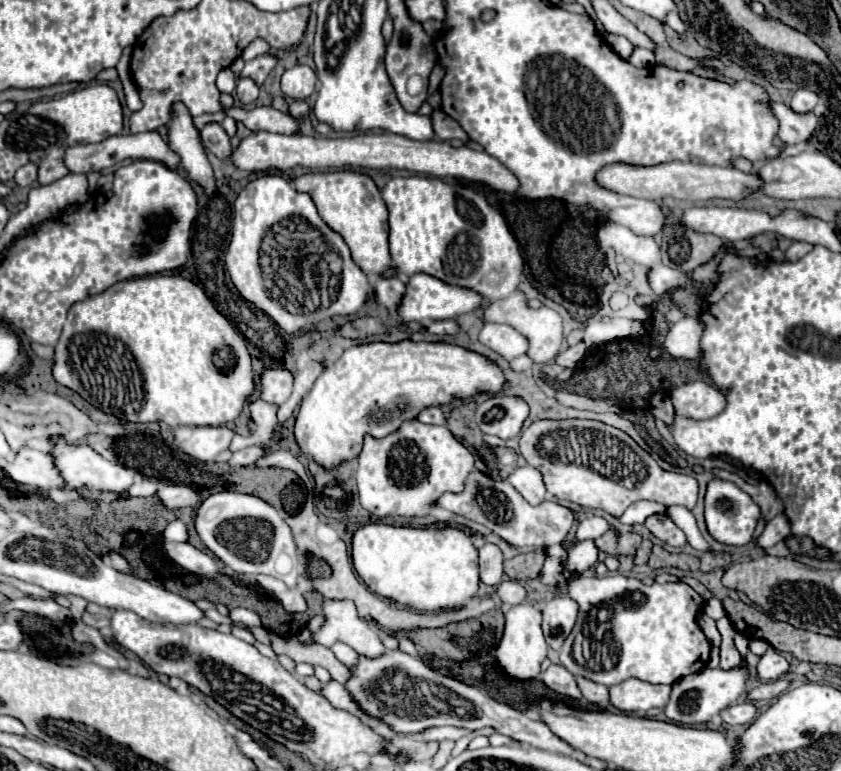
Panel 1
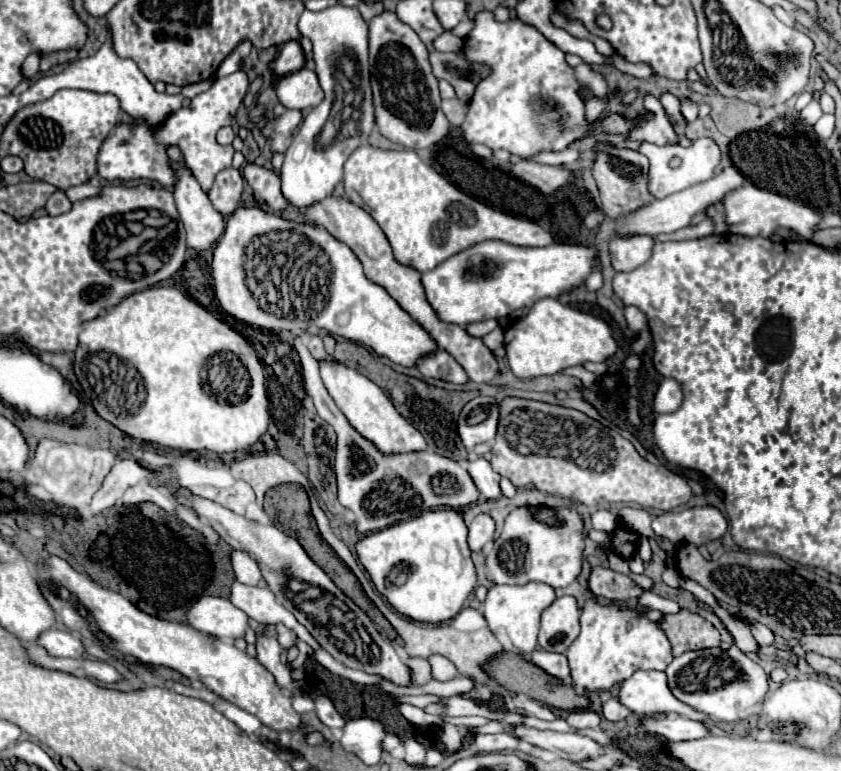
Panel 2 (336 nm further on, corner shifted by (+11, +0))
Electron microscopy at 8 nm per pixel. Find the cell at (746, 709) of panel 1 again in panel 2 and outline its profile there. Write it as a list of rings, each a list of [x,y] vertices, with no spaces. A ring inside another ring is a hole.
[[[667,714],[665,718],[645,718],[643,726],[649,732],[659,734],[669,742],[697,740],[711,734],[711,728],[707,724],[699,720],[691,720],[687,716],[679,716],[679,714]]]

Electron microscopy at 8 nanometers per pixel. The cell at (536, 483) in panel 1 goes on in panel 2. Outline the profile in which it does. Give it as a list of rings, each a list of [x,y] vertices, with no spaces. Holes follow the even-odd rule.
[[[477,458],[477,460],[469,462],[467,470],[469,470],[469,474],[471,474],[471,478],[473,478],[473,482],[479,488],[479,492],[481,492],[483,498],[497,500],[497,498],[503,496],[501,494],[501,486],[499,486],[501,476],[499,476],[499,472],[495,472],[491,468],[491,462],[489,460]]]

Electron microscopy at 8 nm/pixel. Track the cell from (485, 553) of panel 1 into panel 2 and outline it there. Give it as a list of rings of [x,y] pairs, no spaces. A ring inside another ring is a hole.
[[[479,514],[469,524],[469,548],[473,552],[479,552],[487,542],[493,540],[495,534],[495,522],[489,514]]]

